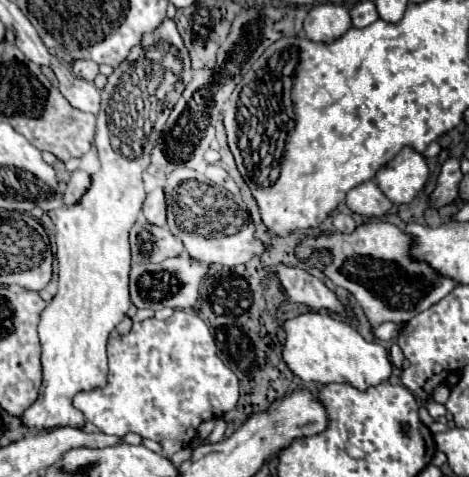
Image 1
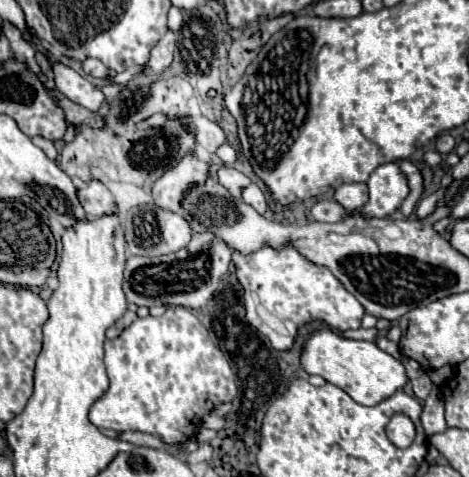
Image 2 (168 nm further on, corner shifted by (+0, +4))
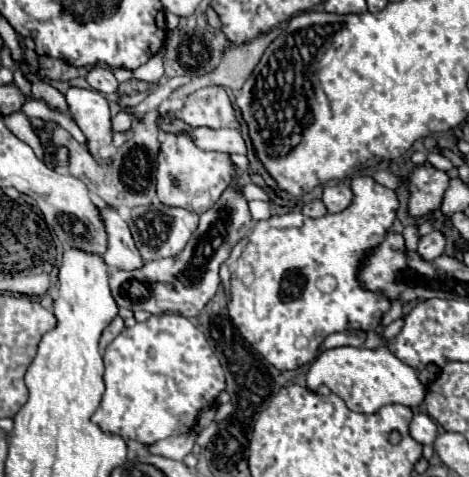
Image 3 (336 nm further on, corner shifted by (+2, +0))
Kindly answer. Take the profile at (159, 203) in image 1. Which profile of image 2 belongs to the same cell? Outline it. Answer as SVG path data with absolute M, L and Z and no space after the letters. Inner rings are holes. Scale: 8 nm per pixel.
M187 153L173 169L165 171L165 175L157 179L153 185L153 199L161 209L179 213L185 193L191 187L205 183L207 177L209 163L199 159L195 153Z

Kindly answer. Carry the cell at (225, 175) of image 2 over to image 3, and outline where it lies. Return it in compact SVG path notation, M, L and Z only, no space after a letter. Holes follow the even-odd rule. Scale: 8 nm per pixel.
M247 183L247 185L243 185L239 193L241 193L241 195L243 195L243 199L247 199L247 201L251 201L251 199L269 201L269 195L267 195L267 193L265 193L261 187L257 187L255 183Z

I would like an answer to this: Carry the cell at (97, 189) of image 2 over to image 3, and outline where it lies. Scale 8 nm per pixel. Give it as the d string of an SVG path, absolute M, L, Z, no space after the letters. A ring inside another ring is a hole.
M113 205L99 207L99 217L105 225L107 231L107 251L105 259L109 267L119 267L119 269L135 269L141 267L141 255L131 239L127 223L119 217L117 209Z

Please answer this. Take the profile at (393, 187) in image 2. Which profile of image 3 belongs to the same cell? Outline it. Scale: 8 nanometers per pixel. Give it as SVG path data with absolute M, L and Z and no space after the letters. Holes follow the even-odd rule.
M371 175L355 177L355 179L351 181L351 189L353 189L355 199L353 199L353 203L351 203L345 211L341 211L341 213L325 215L325 217L321 217L321 219L311 219L311 217L305 217L305 215L301 215L301 213L287 213L287 215L273 215L273 217L269 217L269 219L265 219L265 221L259 221L259 223L253 227L253 231L251 231L247 237L243 237L243 239L233 247L229 259L221 265L219 275L221 275L221 281L223 281L223 285L225 285L227 307L229 307L229 315L231 315L231 319L233 319L235 327L239 329L239 333L241 333L271 365L275 365L275 367L281 369L281 371L297 369L297 367L301 367L301 365L305 365L305 363L311 363L311 361L315 359L317 351L319 351L319 345L321 345L321 343L325 341L325 337L331 335L331 333L351 331L351 329L355 329L355 331L365 331L365 333L367 333L367 331L375 331L377 325L379 325L379 321L381 321L381 315L391 307L391 303L387 303L387 299L379 299L379 295L371 295L371 291L363 291L363 289L359 287L359 281L355 279L355 271L359 269L359 263L363 261L363 255L367 255L375 245L379 245L381 239L383 239L383 235L391 229L391 225L393 225L393 221L395 221L395 217L397 217L397 209L399 209L397 193L395 193L393 189L387 189L387 187L375 183L375 179L373 179Z

